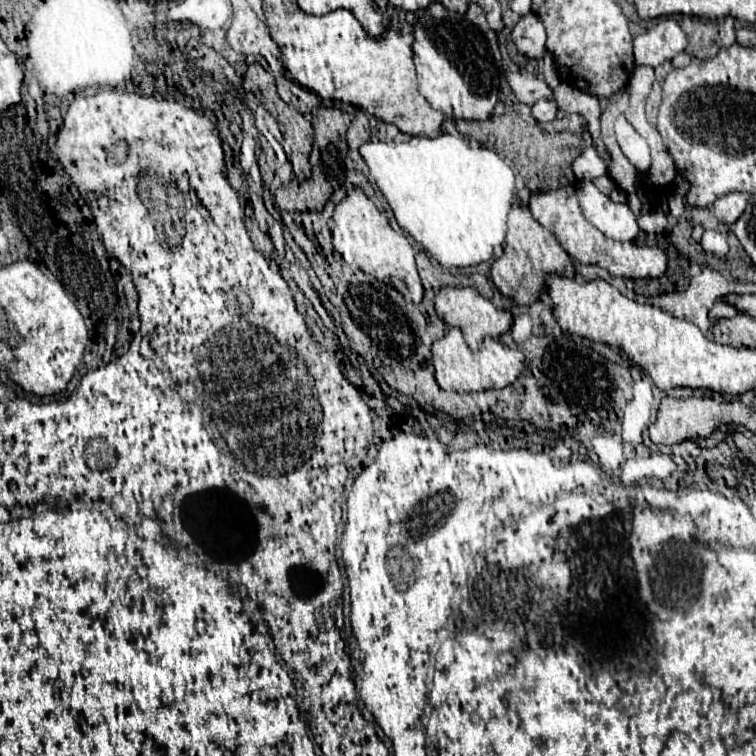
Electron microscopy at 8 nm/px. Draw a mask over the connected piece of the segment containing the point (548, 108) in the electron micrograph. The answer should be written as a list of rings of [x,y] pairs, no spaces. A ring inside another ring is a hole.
[[[542,99],[532,105],[532,115],[538,123],[548,123],[556,117],[558,113],[558,103],[554,99]]]

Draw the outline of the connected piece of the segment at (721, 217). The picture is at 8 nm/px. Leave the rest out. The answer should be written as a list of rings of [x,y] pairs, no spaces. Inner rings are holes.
[[[728,193],[728,195],[718,197],[714,201],[714,213],[716,213],[718,221],[722,221],[726,225],[734,225],[738,221],[738,217],[744,213],[748,199],[750,199],[748,193]]]

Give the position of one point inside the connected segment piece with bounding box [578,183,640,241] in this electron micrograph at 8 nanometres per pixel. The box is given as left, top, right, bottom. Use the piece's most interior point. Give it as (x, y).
(615, 220)

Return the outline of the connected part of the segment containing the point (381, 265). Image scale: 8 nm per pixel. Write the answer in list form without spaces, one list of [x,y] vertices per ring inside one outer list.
[[[360,187],[352,189],[336,205],[332,219],[334,219],[334,229],[332,229],[334,249],[344,257],[344,261],[348,265],[362,269],[372,279],[392,285],[412,303],[422,301],[424,287],[422,287],[418,271],[416,271],[414,249],[412,249],[410,241],[402,233],[396,233],[390,227],[386,215],[378,211],[378,207],[364,195],[364,191]]]

